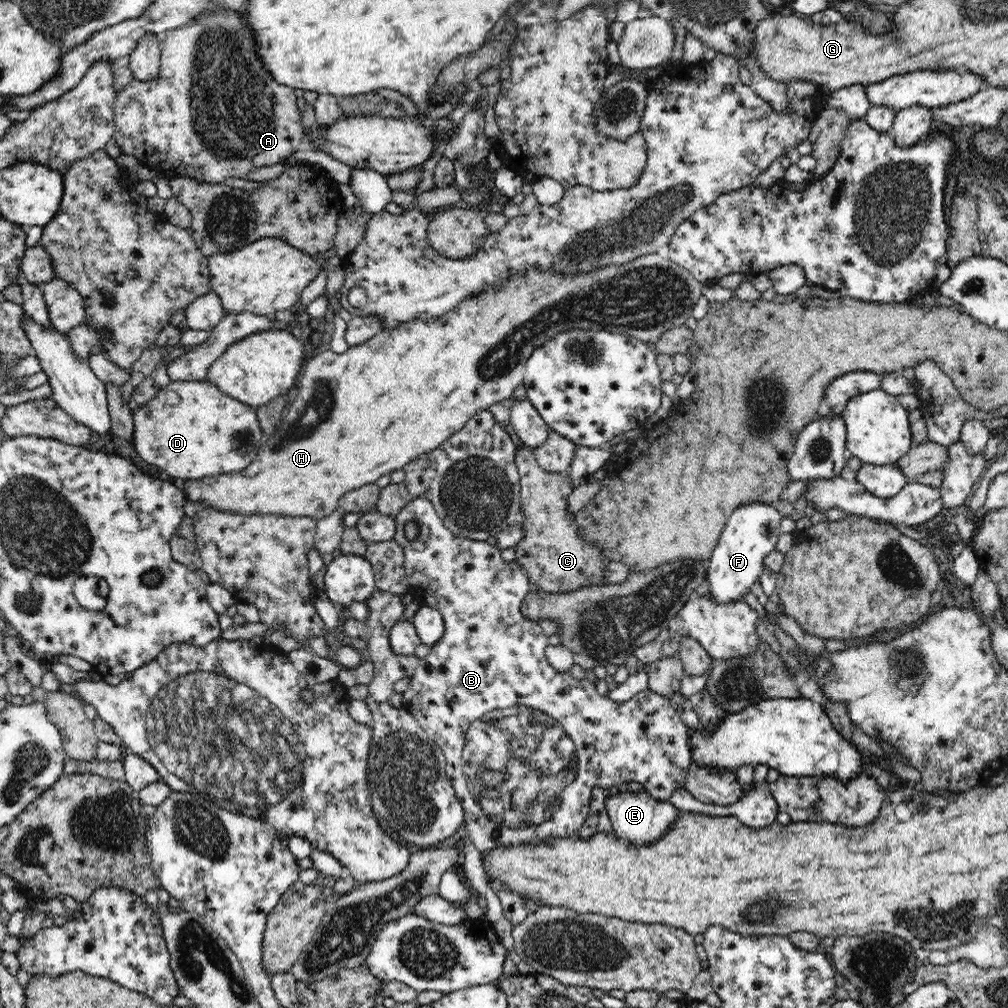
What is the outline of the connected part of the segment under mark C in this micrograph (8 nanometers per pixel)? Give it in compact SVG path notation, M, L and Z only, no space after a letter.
M524 443L515 448L515 465L521 479L521 501L526 515L522 522L524 538L514 546L515 561L528 571L531 592L565 593L581 586L602 585L606 557L597 546L580 540L573 516L569 517L564 511L572 491L568 473L545 472L537 463L534 450Z

